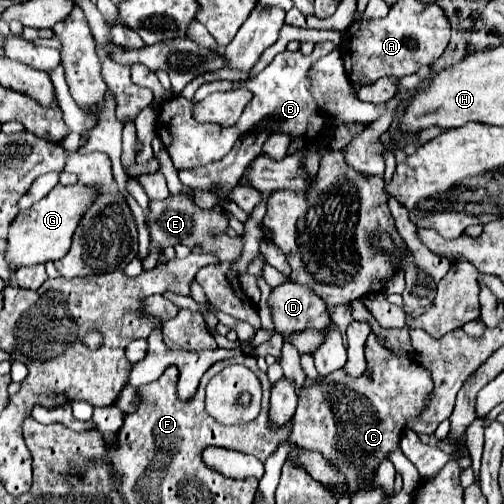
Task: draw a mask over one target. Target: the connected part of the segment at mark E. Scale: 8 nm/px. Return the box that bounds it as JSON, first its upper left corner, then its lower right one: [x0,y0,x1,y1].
[142,193,242,271]

